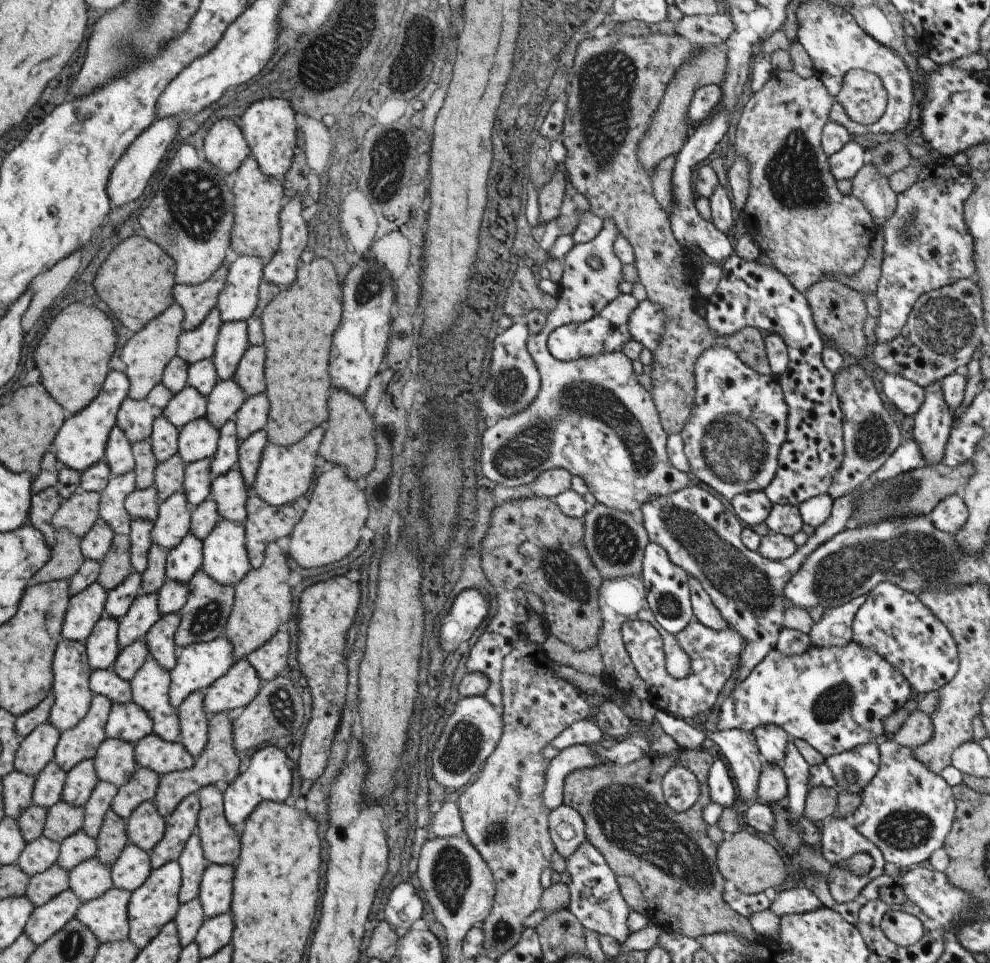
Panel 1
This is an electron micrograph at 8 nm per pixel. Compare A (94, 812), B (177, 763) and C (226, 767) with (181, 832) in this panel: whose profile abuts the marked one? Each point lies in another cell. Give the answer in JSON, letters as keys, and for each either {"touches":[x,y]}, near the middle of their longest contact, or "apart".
{"A":"apart","B":"apart","C":{"touches":[180,801]}}

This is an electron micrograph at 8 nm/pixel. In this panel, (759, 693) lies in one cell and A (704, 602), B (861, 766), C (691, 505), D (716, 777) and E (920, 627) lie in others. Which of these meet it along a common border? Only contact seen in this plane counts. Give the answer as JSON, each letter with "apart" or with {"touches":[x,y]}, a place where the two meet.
{"A":"apart","B":{"touches":[853,747]},"C":{"touches":[752,668]},"D":"apart","E":{"touches":[888,665]}}

